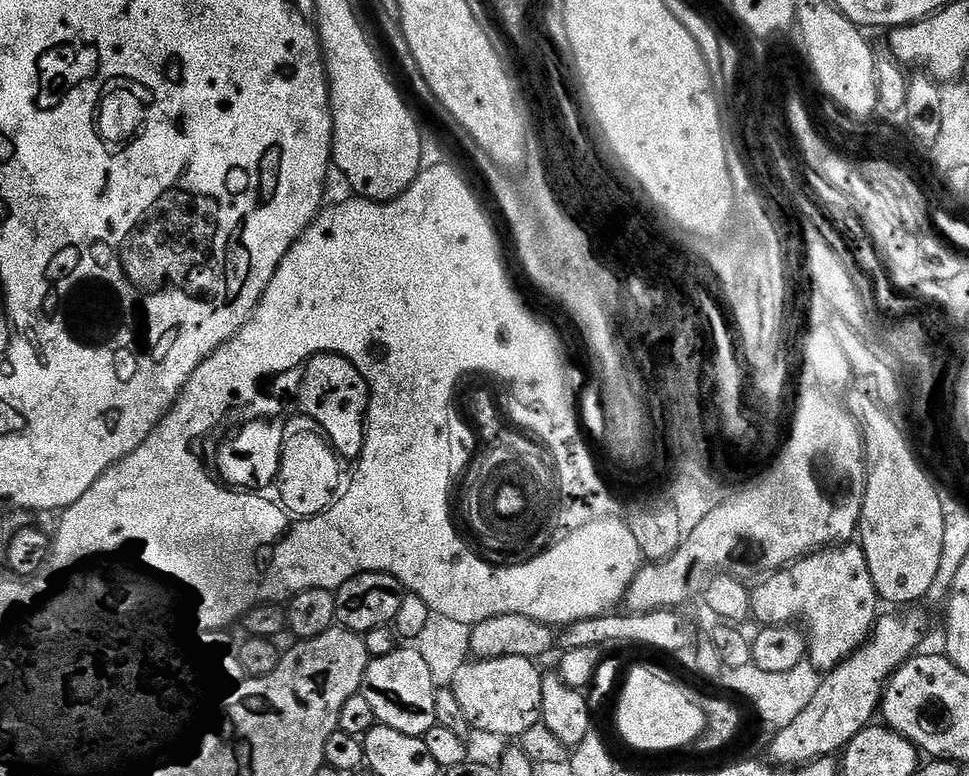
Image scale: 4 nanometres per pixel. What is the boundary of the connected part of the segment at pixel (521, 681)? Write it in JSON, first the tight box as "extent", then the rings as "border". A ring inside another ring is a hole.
{"extent":[450,656,544,738],"border":[[[521,656],[476,660],[461,666],[450,687],[469,725],[488,736],[519,738],[530,726],[541,723],[544,676],[536,666],[536,660]]]}

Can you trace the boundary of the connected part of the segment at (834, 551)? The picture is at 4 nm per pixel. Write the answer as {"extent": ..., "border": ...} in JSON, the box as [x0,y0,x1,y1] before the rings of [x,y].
{"extent":[749,542,880,670],"border":[[[854,542],[823,547],[809,553],[774,573],[762,584],[749,591],[751,606],[749,613],[753,621],[765,627],[784,626],[796,618],[806,623],[804,632],[810,649],[810,661],[819,670],[837,668],[843,660],[869,639],[870,633],[878,619],[880,599],[870,575],[869,563],[863,548]]]}

